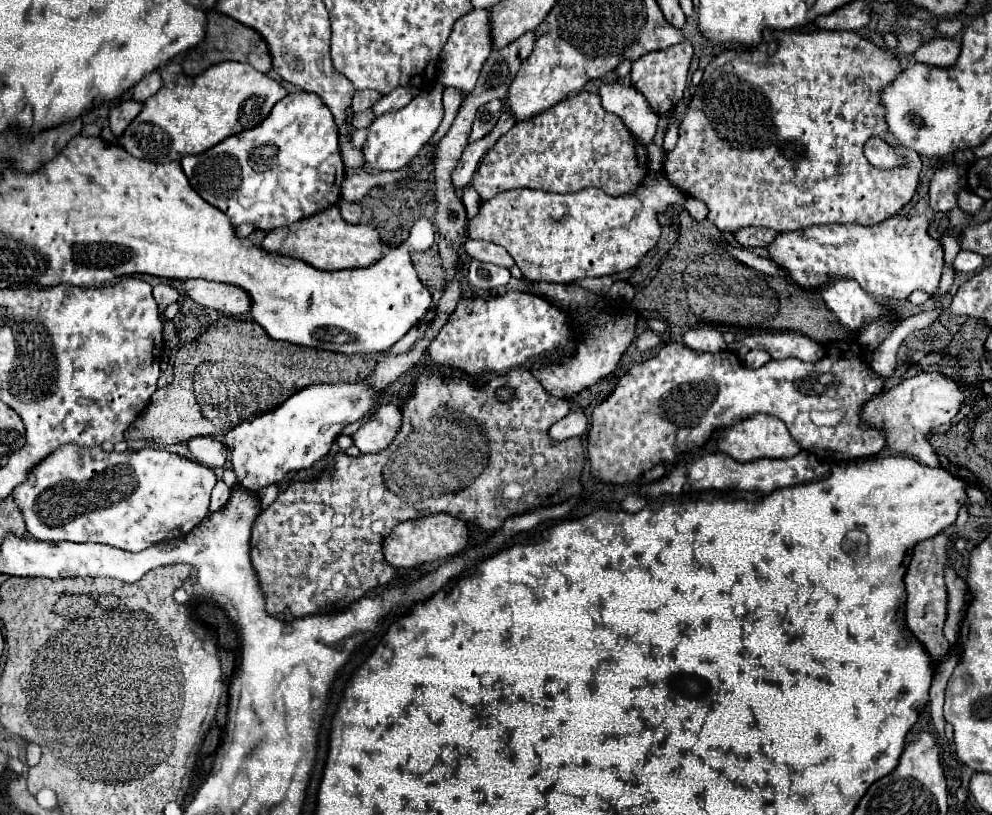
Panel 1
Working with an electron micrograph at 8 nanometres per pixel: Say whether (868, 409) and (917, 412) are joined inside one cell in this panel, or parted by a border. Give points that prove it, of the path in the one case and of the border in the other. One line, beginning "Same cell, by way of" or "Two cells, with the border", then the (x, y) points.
Same cell, by way of (893, 403)

